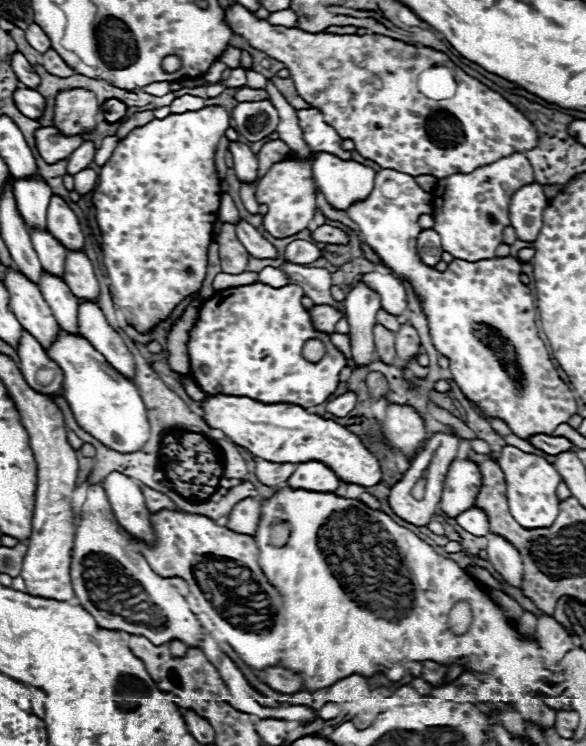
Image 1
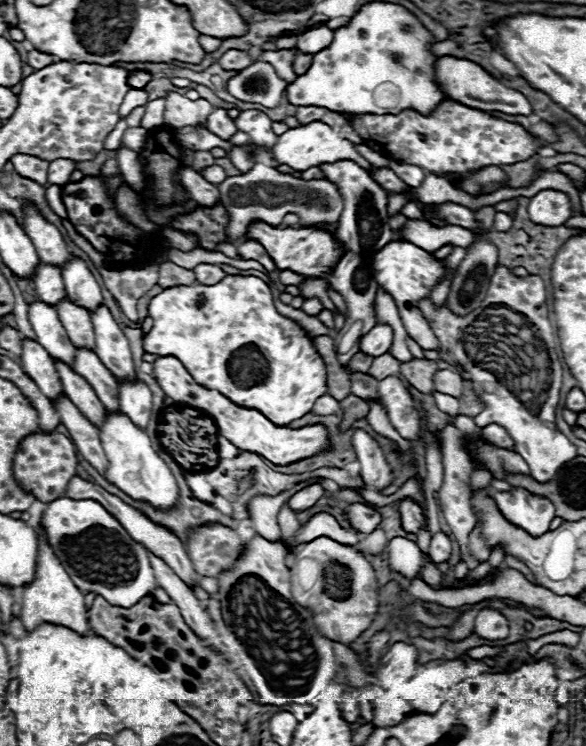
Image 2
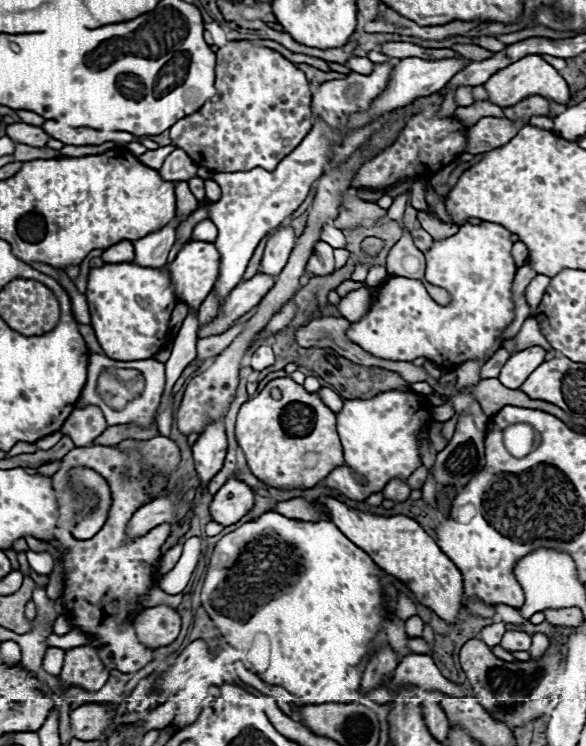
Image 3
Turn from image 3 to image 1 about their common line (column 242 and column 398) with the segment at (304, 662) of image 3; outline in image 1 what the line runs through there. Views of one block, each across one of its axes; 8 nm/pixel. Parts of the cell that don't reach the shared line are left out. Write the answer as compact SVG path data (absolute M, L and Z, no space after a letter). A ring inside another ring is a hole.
M278 488L274 496L262 500L262 508L260 508L260 522L258 522L258 530L254 534L254 540L256 540L256 546L260 550L258 554L258 564L264 572L264 576L268 578L268 582L280 592L282 596L282 606L284 606L284 612L286 612L286 623L283 623L283 613L278 613L276 622L280 622L278 626L284 628L282 632L282 648L280 648L280 666L286 668L286 670L292 670L294 674L300 674L304 678L304 686L306 690L310 692L316 692L316 690L322 690L326 686L332 686L334 682L338 682L338 678L348 678L350 674L362 674L366 678L374 676L380 673L385 668L380 666L376 662L378 654L386 652L386 650L398 650L404 652L408 656L408 662L426 662L426 660L434 660L434 662L440 662L440 664L452 664L452 662L464 662L466 664L466 672L476 672L480 676L480 684L476 688L472 688L472 704L478 706L478 708L488 708L488 704L484 700L492 700L494 704L498 706L514 706L514 698L520 698L520 696L526 696L526 694L534 694L534 696L546 696L550 694L552 688L564 688L564 672L562 670L556 670L556 672L550 672L544 662L542 662L542 654L540 654L540 646L536 640L526 640L526 638L520 638L518 632L516 632L516 626L504 616L504 612L494 604L494 600L478 586L478 582L472 580L472 576L466 574L466 570L462 570L454 560L450 558L444 558L440 556L434 546L426 544L424 540L420 540L412 530L396 524L388 514L380 512L380 510L372 510L368 508L364 502L360 500L354 500L354 498L342 498L342 496L336 496L334 492L310 492L310 490L302 490L302 488ZM276 520L284 520L290 524L290 540L286 542L284 548L270 548L270 526L276 522ZM456 602L468 602L470 604L470 610L472 610L472 624L470 628L456 636L450 628L448 628L448 614L452 610L452 606Z

